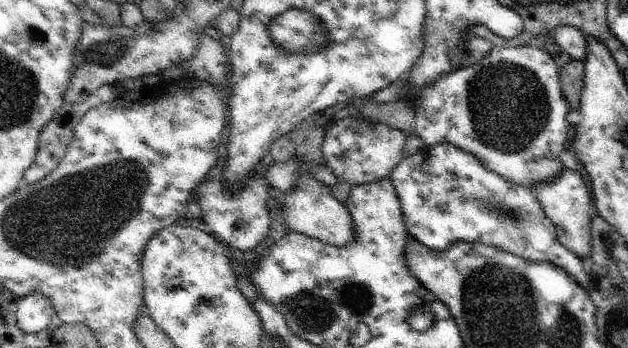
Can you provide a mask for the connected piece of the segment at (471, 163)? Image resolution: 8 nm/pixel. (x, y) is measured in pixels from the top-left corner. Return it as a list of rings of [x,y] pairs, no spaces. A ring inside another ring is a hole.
[[[440,143],[404,158],[389,177],[400,200],[408,233],[434,251],[446,251],[456,241],[482,243],[512,253],[526,261],[548,262],[566,270],[584,289],[594,287],[578,255],[557,240],[554,224],[546,217],[537,193],[506,181],[489,171],[472,153]]]

